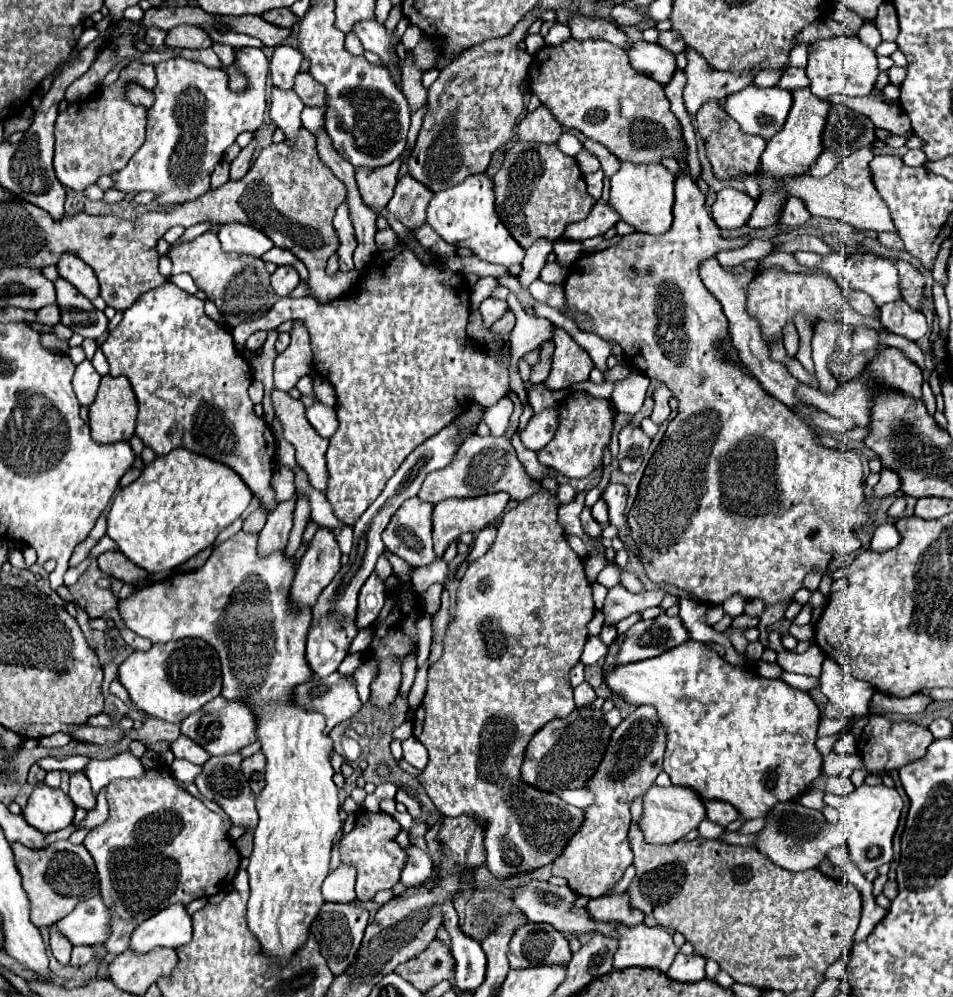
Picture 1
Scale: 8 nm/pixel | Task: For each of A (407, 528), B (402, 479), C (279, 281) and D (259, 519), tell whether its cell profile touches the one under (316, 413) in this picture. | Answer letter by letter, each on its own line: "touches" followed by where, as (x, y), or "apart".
A: apart
B: apart
C: apart
D: apart

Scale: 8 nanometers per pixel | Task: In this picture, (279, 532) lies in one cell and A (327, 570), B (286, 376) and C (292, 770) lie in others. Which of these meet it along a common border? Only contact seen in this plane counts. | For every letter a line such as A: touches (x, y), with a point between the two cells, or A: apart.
A: apart
B: apart
C: touches (261, 555)

